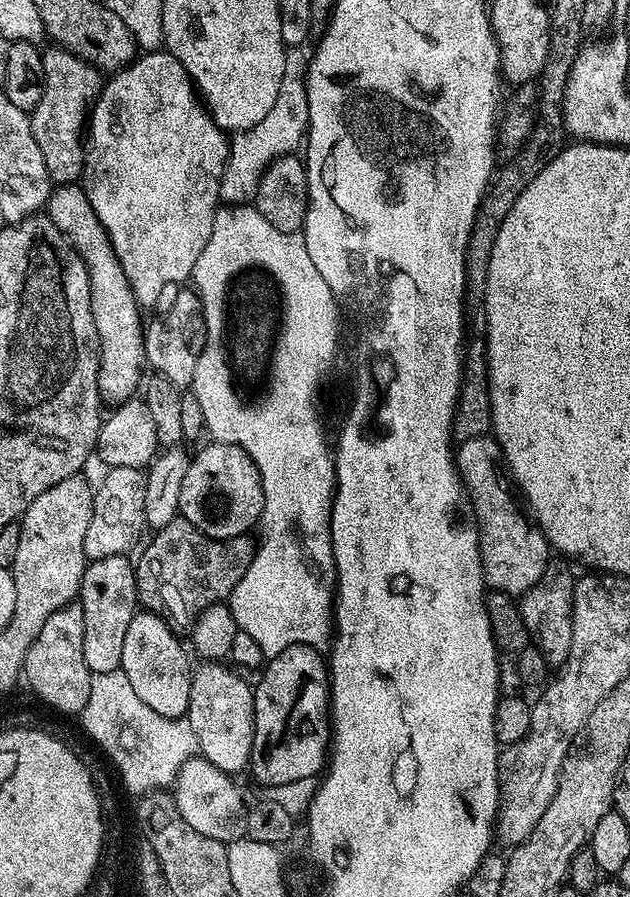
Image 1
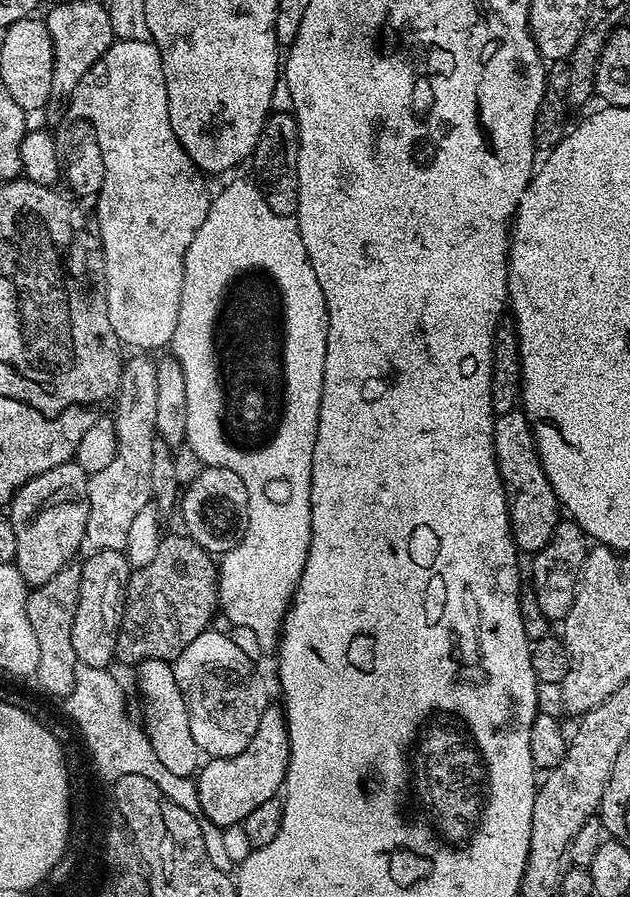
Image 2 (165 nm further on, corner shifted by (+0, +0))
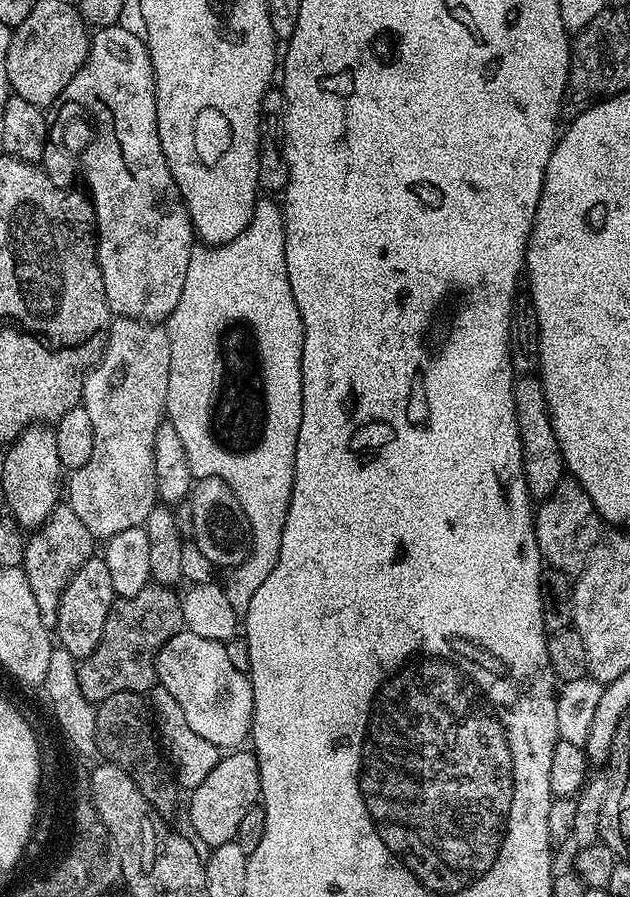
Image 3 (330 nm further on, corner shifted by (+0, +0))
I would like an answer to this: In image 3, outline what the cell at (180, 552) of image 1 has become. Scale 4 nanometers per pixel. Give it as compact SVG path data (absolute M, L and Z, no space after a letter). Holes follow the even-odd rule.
M150 582L138 594L117 599L112 605L110 614L106 618L106 630L102 630L102 642L98 642L98 650L94 650L92 656L79 661L76 673L82 694L93 702L99 702L110 698L110 694L119 692L151 693L157 687L156 679L156 655L174 633L184 628L184 615L180 605L181 597L175 596L171 587Z

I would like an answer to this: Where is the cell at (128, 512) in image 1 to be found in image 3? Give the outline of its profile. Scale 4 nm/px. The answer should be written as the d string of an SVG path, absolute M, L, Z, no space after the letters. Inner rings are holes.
M129 316L113 319L112 326L108 330L108 338L104 346L104 355L96 361L84 377L84 395L82 406L86 414L90 414L90 422L94 422L94 454L90 454L90 462L86 466L75 469L66 480L66 504L78 514L78 518L86 525L86 530L95 536L97 541L107 542L114 534L122 534L122 530L141 527L150 514L150 510L158 502L156 494L156 479L154 478L154 436L158 434L158 426L165 423L166 409L168 407L168 379L170 378L170 338L167 327L156 322L132 320Z

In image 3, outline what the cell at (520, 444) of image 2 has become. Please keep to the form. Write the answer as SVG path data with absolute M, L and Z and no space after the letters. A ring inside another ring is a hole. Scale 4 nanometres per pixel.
M524 374L513 383L514 410L518 418L518 434L522 438L522 454L524 455L524 473L528 492L537 501L545 500L565 479L566 469L562 450L558 446L558 438L554 434L552 419L548 413L546 390L539 375Z

